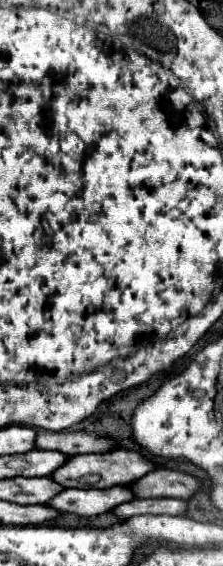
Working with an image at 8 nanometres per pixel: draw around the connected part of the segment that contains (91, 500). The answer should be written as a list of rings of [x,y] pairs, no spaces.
[[[114,485],[110,489],[64,489],[48,505],[58,507],[66,513],[76,513],[84,517],[100,515],[112,511],[120,503],[134,501],[136,493],[128,485]]]

